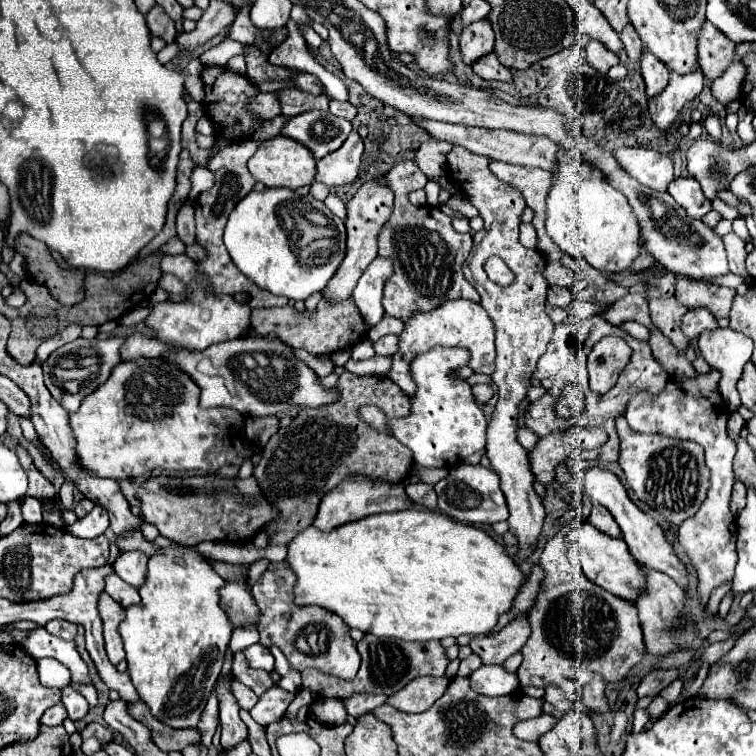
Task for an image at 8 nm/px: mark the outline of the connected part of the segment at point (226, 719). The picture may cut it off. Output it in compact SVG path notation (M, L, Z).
M226 649L226 659L222 665L222 677L216 683L216 697L220 703L220 743L224 749L232 749L236 743L244 741L248 737L248 729L240 719L240 707L238 701L230 695L230 683L232 683L232 651Z

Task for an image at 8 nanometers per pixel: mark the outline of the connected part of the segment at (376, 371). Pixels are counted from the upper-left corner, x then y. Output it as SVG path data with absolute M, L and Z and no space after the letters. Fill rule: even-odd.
M375 355L370 359L362 361L354 361L353 359L350 359L344 365L344 368L347 372L358 376L367 375L387 376L388 369L390 369L390 363L392 363L392 359L390 359L390 357Z

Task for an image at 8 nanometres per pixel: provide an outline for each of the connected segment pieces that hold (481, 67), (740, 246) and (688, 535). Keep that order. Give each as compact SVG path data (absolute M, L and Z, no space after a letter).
M494 53L484 55L484 59L478 59L478 63L472 63L472 69L482 79L496 79L496 81L510 81L512 79L512 71L502 67L502 63L498 63L498 57Z
M728 233L722 237L724 239L724 247L728 253L728 263L730 263L730 271L742 277L748 277L744 261L746 261L746 249L744 249L744 241L736 235L736 233Z
M710 369L710 373L698 375L694 379L678 381L672 379L668 387L658 393L658 397L646 395L646 391L636 393L626 405L624 417L628 425L638 433L658 433L682 441L694 441L704 449L706 467L710 467L710 489L706 499L696 515L678 525L678 543L684 553L690 557L692 567L698 573L696 595L700 605L704 607L710 599L710 593L734 579L734 567L738 561L736 555L736 517L730 511L730 495L734 485L732 459L736 453L736 443L728 437L728 407L718 391L718 371Z

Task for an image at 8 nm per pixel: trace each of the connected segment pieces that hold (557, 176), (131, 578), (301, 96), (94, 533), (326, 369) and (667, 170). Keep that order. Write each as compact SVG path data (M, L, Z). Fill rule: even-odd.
M572 157L560 159L552 175L552 189L546 197L546 231L550 239L568 255L590 263L598 271L626 271L630 263L640 255L638 237L640 225L632 213L632 207L618 189L614 189L606 175L594 167L594 163L580 163Z
M126 551L116 557L114 571L122 581L138 589L146 579L146 571L148 571L146 563L148 563L148 557L142 551Z
M282 89L276 91L276 97L280 101L280 109L284 117L294 117L308 109L328 109L328 95L312 95L300 89Z
M94 505L94 509L92 509L86 517L78 519L74 525L68 527L68 531L70 531L72 535L82 537L82 539L98 537L98 535L102 535L106 529L108 529L108 515L106 515L106 511L102 511L102 507L98 507L98 505Z
M292 349L292 351L294 351L294 355L296 355L298 359L302 359L314 373L318 373L318 377L326 377L326 375L330 375L330 373L334 371L332 361L320 361L320 359L316 359L314 355L310 355L310 353L304 351L304 349Z
M618 147L614 157L630 177L654 191L666 191L668 183L674 179L670 157L658 151L644 147Z

